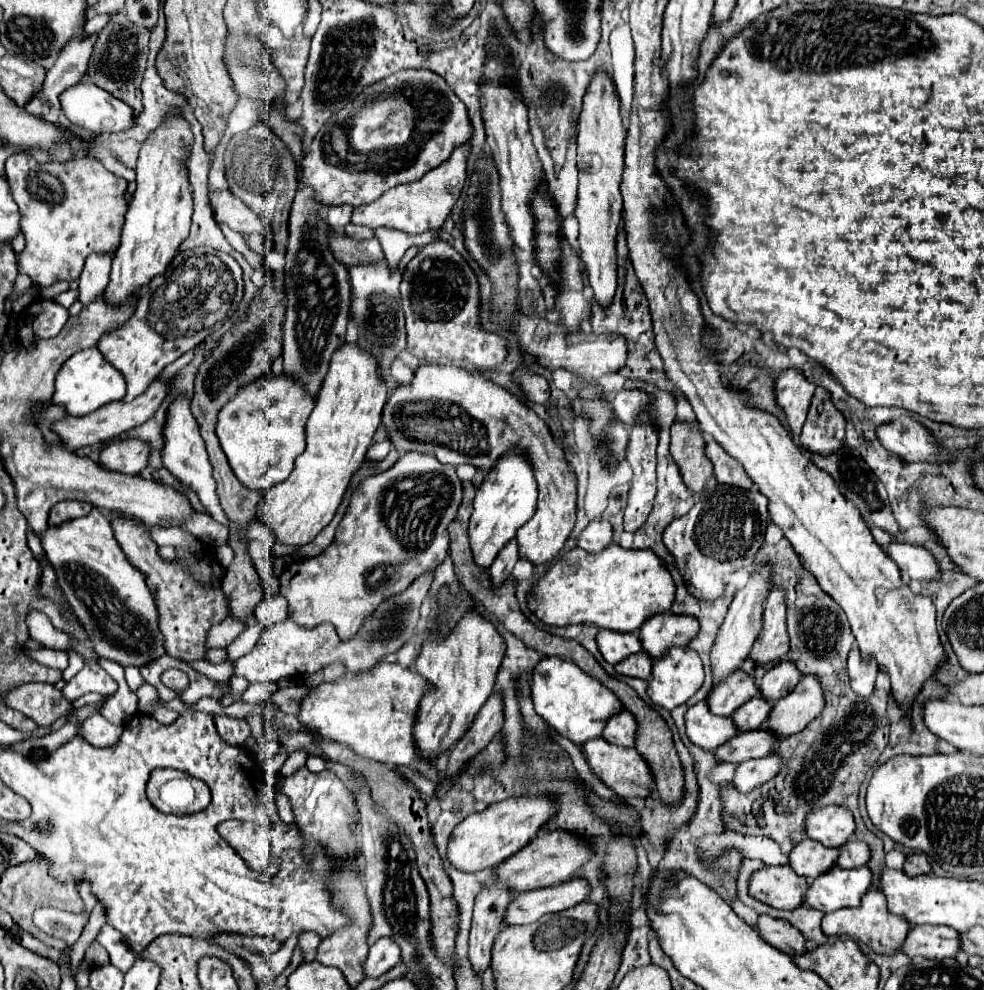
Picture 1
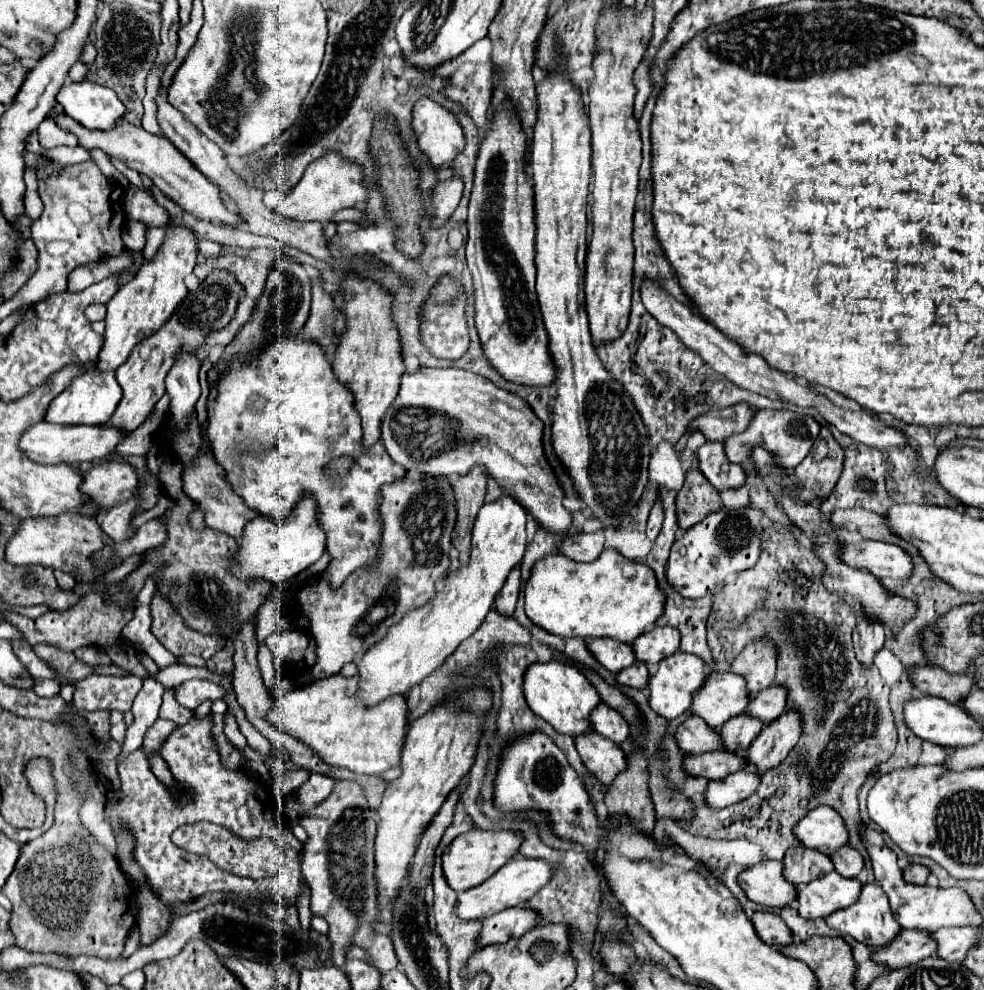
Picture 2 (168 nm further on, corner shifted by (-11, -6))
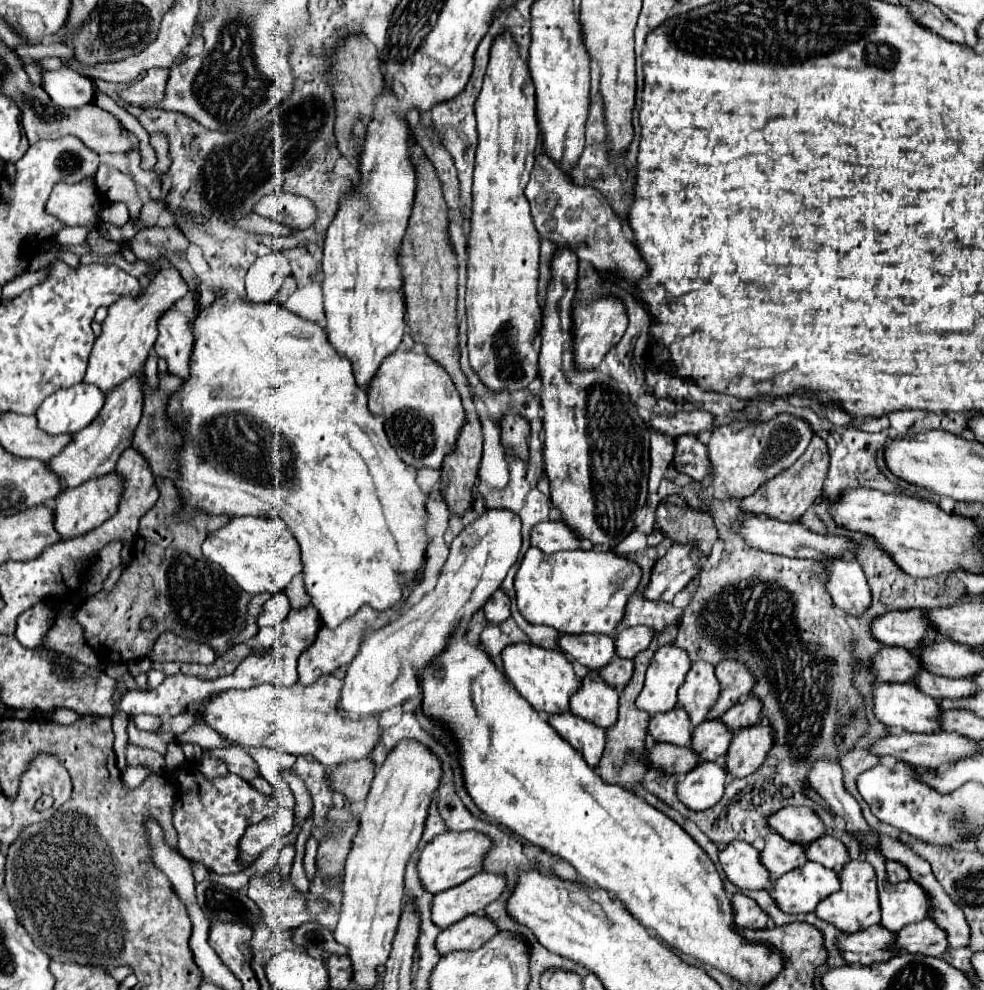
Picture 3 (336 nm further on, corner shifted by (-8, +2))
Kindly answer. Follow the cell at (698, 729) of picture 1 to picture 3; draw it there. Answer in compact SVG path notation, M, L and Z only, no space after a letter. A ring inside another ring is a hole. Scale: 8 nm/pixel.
M676 707L672 711L650 717L646 731L654 741L664 741L664 743L674 743L674 745L688 745L692 727L690 727L690 719L686 717L686 713Z

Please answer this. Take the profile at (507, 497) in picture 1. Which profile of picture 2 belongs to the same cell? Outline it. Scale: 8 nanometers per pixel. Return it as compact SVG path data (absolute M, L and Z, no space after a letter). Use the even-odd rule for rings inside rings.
M509 495L483 503L473 527L469 563L457 573L447 575L443 591L439 591L421 609L407 613L403 621L393 625L393 629L389 629L379 643L369 647L369 651L357 659L361 677L359 697L365 705L375 705L395 693L407 693L409 687L439 667L461 641L477 631L509 571L523 559L527 539L525 523L527 511Z

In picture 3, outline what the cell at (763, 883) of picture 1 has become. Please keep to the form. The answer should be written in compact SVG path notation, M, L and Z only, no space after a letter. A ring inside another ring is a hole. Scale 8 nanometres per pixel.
M732 841L718 853L720 865L730 883L740 889L766 889L770 875L758 861L758 851L746 841Z

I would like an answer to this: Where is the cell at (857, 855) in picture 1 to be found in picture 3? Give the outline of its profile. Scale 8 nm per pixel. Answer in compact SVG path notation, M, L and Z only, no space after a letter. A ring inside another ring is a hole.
M824 835L824 837L818 837L816 841L812 841L810 845L806 845L806 857L808 857L808 861L816 861L816 863L824 865L826 869L838 871L838 869L842 869L842 865L846 865L848 851L838 839Z

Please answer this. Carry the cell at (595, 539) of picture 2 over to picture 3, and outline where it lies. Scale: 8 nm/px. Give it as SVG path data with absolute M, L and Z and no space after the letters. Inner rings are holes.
M546 521L546 523L538 523L532 527L530 545L538 547L542 553L556 553L556 551L578 549L580 541L560 521L556 521L556 523Z

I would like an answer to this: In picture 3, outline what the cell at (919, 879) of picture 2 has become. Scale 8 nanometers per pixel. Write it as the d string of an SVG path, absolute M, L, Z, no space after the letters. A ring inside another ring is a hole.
M886 861L886 875L890 883L900 883L900 881L908 881L910 873L906 871L906 867L902 867L896 861Z

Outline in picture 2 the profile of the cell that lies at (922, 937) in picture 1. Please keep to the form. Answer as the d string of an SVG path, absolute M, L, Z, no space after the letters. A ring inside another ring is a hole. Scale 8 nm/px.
M903 929L893 939L893 945L877 949L873 953L873 959L883 961L883 965L887 963L891 969L901 969L933 955L937 955L937 941L931 937L929 931Z

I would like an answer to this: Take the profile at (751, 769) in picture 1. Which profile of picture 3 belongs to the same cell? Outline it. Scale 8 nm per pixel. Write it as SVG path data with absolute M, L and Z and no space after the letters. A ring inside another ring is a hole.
M700 761L684 779L676 783L678 799L692 811L710 809L720 801L726 787L726 769L716 763Z

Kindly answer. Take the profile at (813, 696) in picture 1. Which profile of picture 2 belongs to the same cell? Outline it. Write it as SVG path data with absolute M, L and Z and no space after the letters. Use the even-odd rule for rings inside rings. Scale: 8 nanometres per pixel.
M789 709L775 721L767 723L759 737L753 741L753 745L749 747L747 753L749 763L753 763L759 771L777 767L797 745L803 729L801 721L803 721L801 713L797 709Z

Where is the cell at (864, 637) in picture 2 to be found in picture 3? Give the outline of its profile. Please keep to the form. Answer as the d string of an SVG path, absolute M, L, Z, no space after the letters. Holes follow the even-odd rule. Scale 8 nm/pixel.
M834 557L826 565L826 591L846 615L862 615L870 605L870 589L862 567L852 557Z

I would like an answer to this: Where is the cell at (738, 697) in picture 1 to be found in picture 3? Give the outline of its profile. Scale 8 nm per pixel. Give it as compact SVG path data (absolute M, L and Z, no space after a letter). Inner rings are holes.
M706 661L692 663L684 685L678 689L678 703L676 707L684 709L690 717L692 727L700 725L710 711L710 705L718 699L720 685L714 677L714 667Z

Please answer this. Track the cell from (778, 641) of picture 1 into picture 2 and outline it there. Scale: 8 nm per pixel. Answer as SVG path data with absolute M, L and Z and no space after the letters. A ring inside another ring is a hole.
M761 637L745 645L741 655L733 661L731 671L741 673L747 679L749 693L755 695L757 691L767 689L773 683L777 671L777 657L777 645L769 637Z

